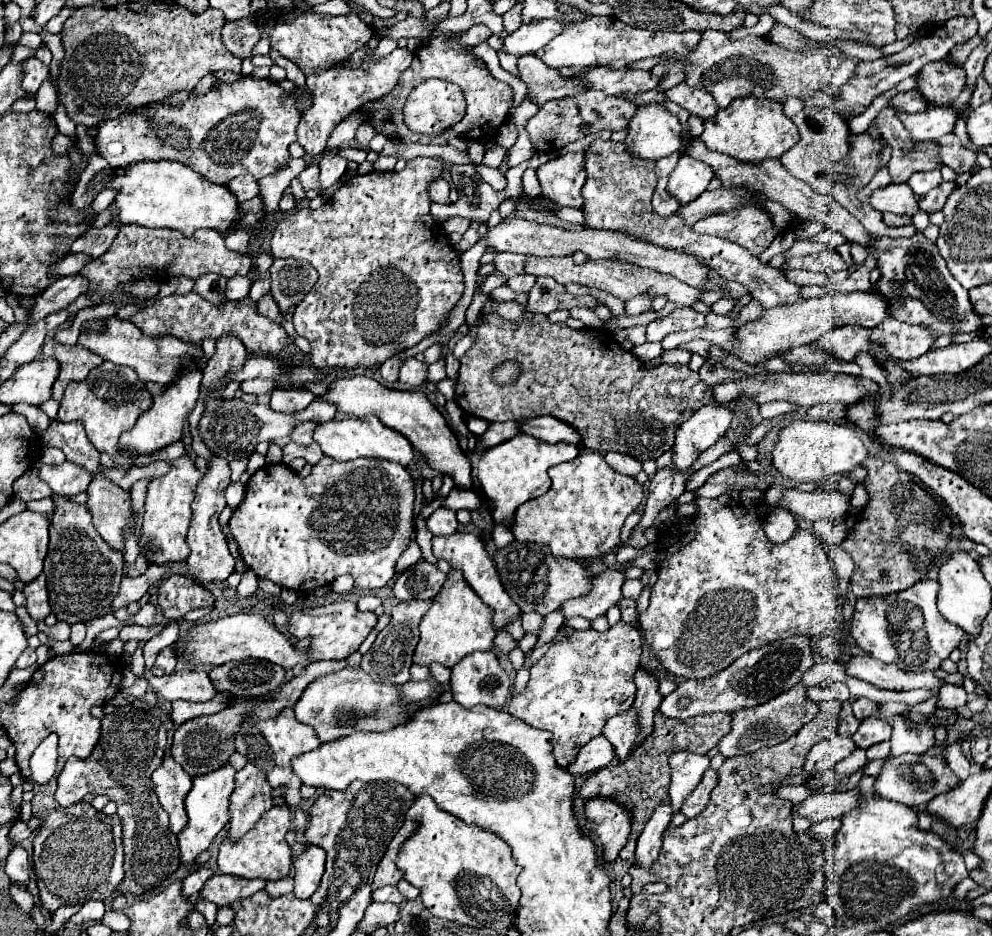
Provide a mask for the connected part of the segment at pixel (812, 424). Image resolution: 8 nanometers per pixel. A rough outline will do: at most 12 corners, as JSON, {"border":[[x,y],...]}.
{"border":[[790,421],[772,465],[794,483],[854,471],[868,451],[850,425]]}

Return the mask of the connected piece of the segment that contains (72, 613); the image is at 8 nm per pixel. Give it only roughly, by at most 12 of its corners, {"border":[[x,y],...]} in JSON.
{"border":[[56,499],[44,561],[68,625],[102,617],[124,559],[84,505]]}

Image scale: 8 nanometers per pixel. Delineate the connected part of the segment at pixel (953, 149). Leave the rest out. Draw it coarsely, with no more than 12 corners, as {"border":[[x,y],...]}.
{"border":[[954,135],[936,141],[940,161],[956,173],[970,171],[976,155]]}

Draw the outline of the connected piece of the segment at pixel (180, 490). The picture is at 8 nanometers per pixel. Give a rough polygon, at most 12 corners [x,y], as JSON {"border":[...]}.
{"border":[[184,455],[148,483],[140,555],[184,561],[202,473]]}

